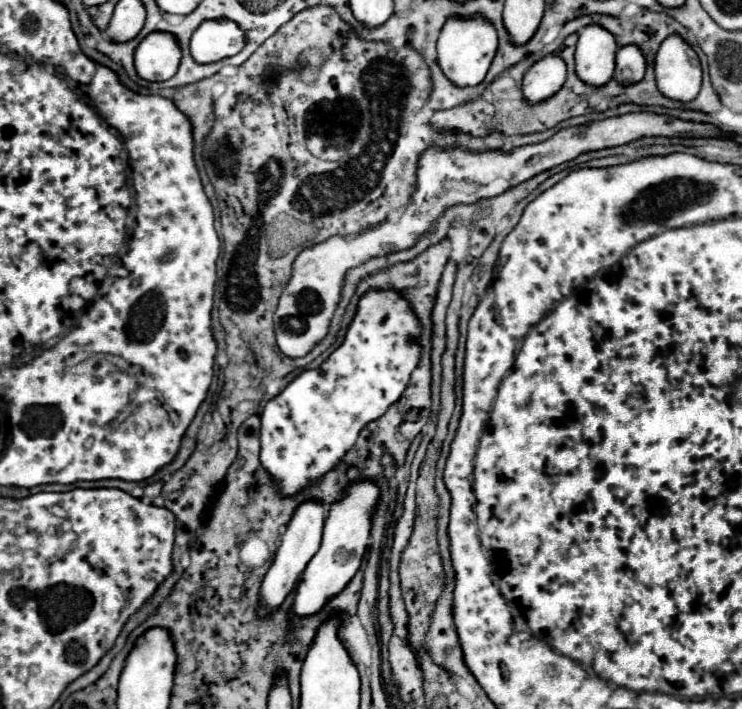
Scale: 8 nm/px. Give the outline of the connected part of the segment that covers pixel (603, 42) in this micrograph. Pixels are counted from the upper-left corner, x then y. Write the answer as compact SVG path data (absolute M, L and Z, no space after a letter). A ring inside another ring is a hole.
M586 25L576 45L576 73L588 85L604 85L616 67L618 43L602 25Z

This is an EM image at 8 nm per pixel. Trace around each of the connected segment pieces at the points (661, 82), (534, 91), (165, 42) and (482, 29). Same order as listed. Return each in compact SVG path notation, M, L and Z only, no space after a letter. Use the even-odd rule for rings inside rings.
M670 35L662 41L656 61L658 89L676 101L692 101L702 83L702 67L696 51L678 35Z
M546 55L538 59L524 75L522 93L530 103L540 103L554 95L566 81L566 63L560 55Z
M152 31L140 41L134 65L142 79L166 81L178 71L180 59L182 51L178 39L168 31Z
M480 13L468 15L468 17L460 17L460 15L452 15L446 19L440 37L438 37L438 65L442 67L444 75L458 85L478 85L498 47L498 33L494 29L494 25Z

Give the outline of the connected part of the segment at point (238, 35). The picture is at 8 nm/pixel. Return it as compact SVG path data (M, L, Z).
M208 19L192 35L190 53L198 63L236 55L246 45L244 31L230 19Z

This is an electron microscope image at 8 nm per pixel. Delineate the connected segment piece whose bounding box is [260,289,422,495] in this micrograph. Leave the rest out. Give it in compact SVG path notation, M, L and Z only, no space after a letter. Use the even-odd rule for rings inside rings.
M370 289L360 297L342 345L318 369L302 371L280 395L266 403L260 429L260 463L272 475L282 495L294 495L330 471L354 445L362 427L382 417L386 409L400 399L422 353L418 343L420 333L422 323L410 307L410 301L398 289Z

